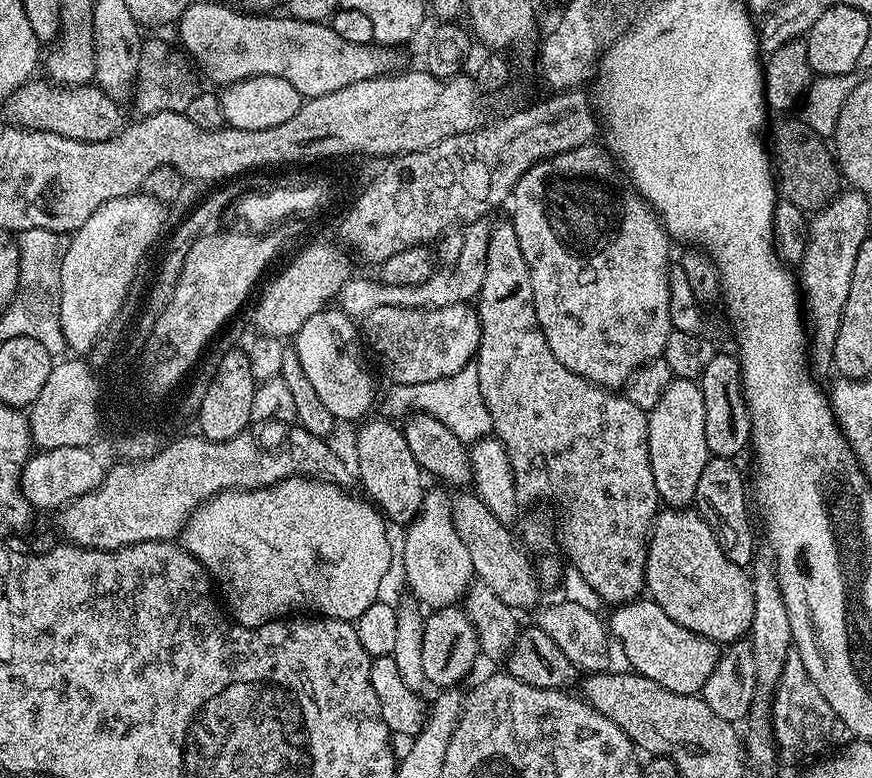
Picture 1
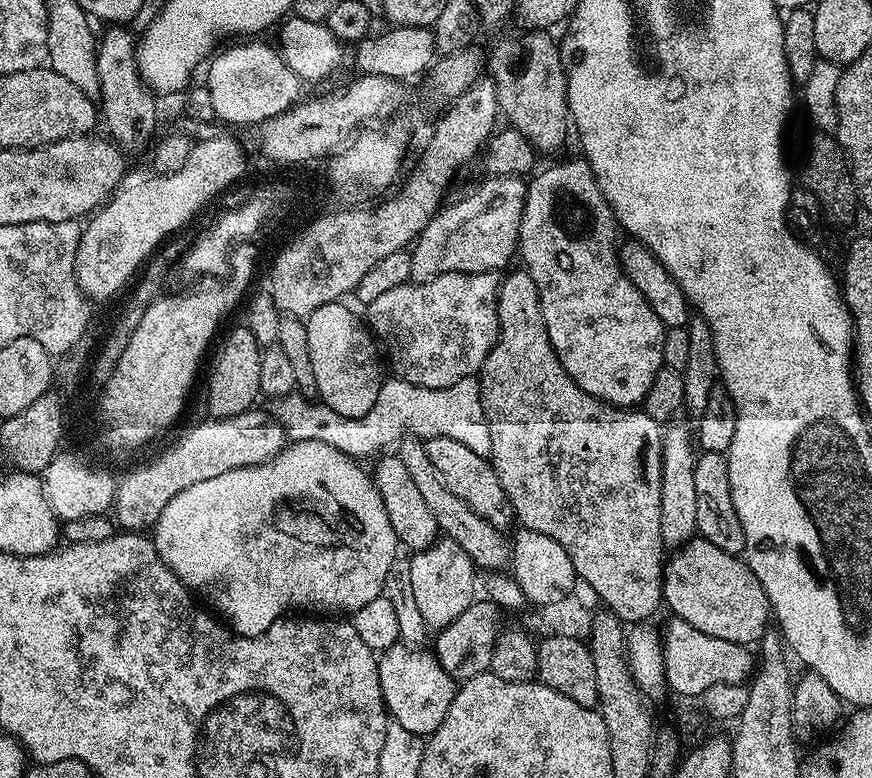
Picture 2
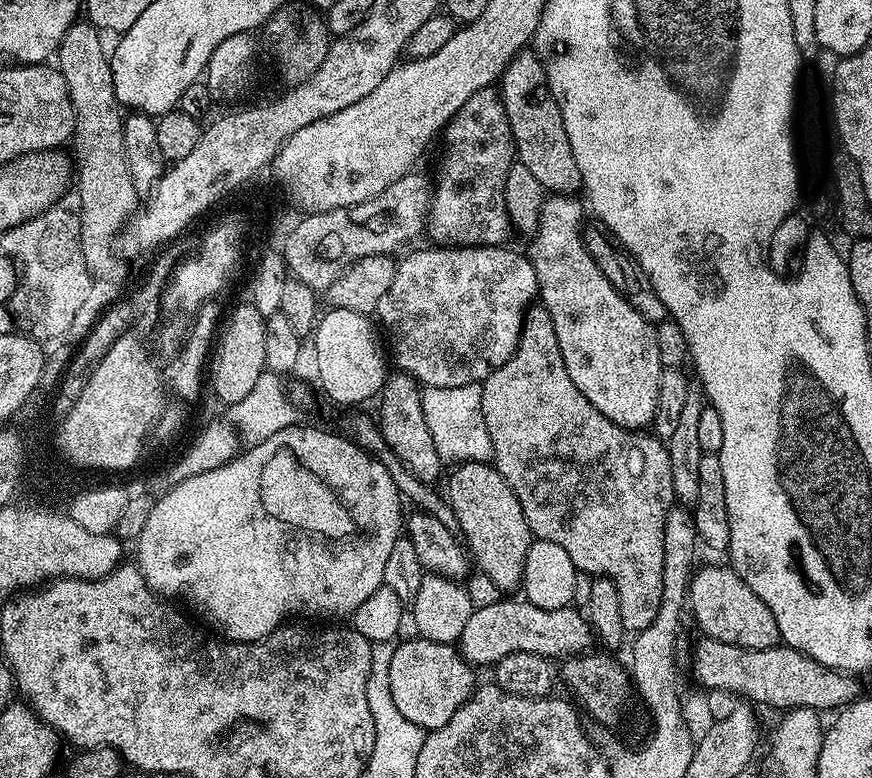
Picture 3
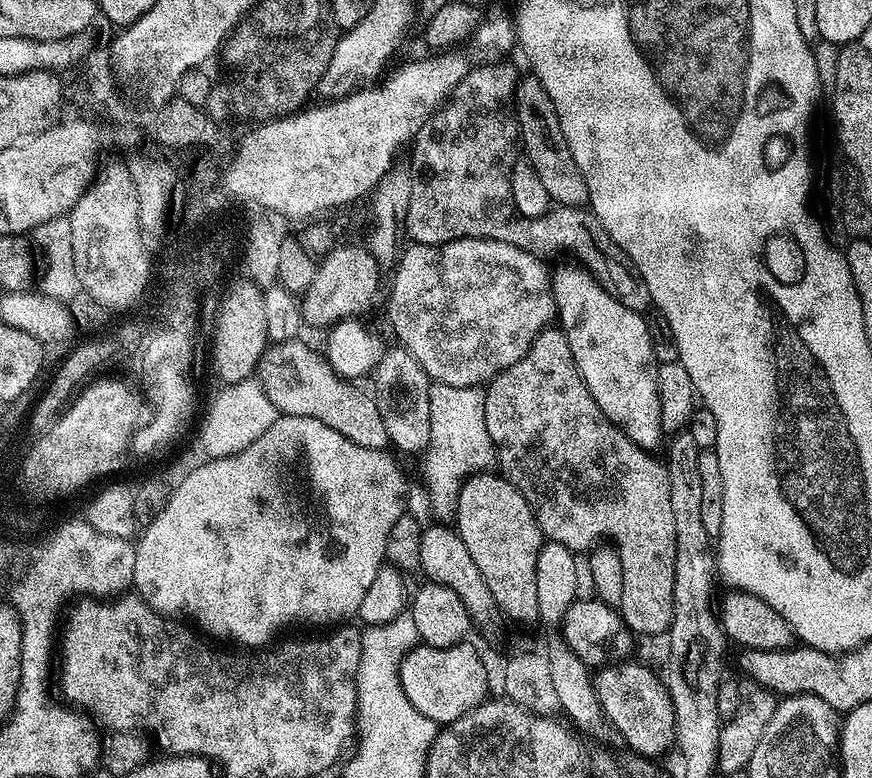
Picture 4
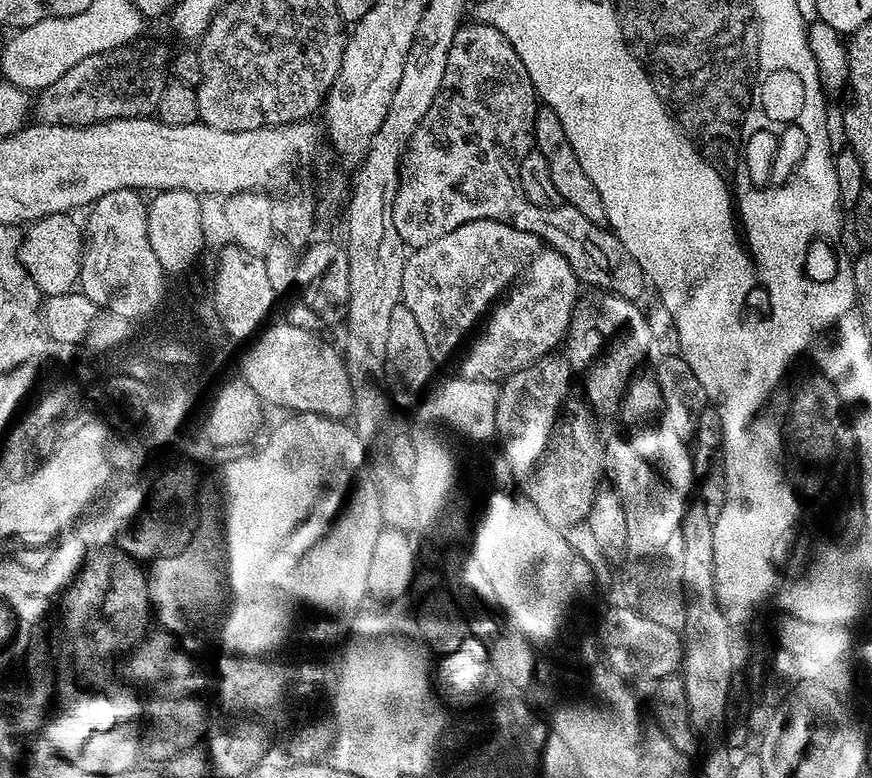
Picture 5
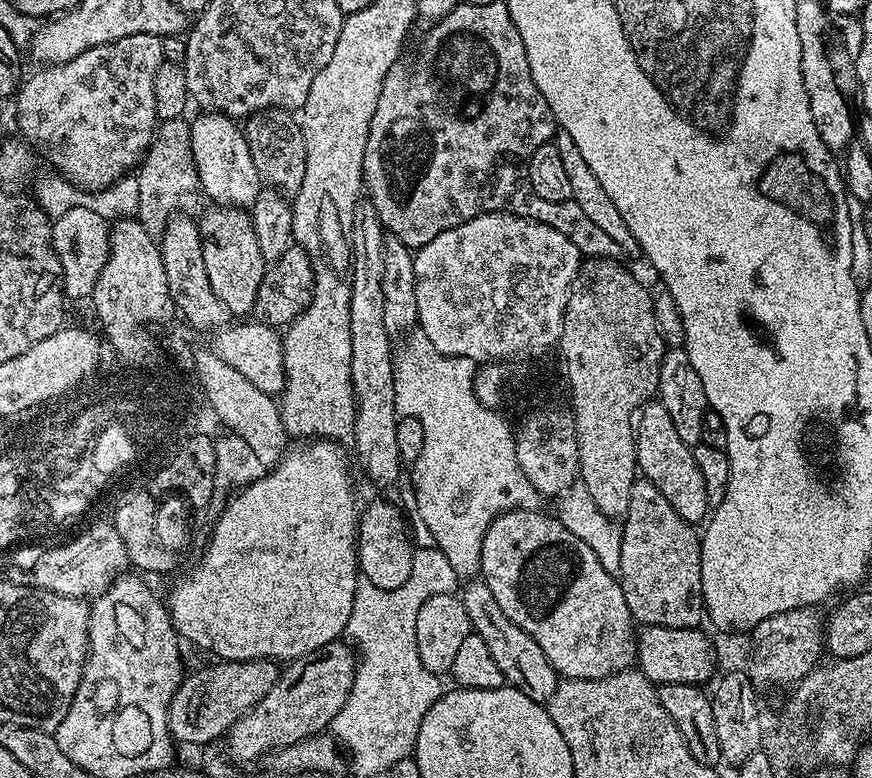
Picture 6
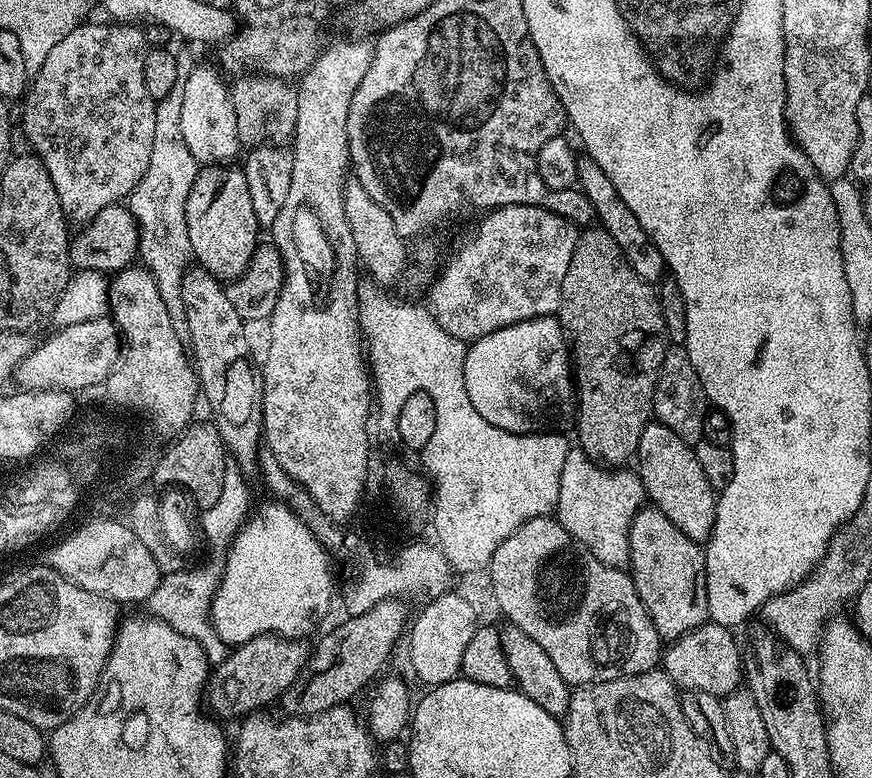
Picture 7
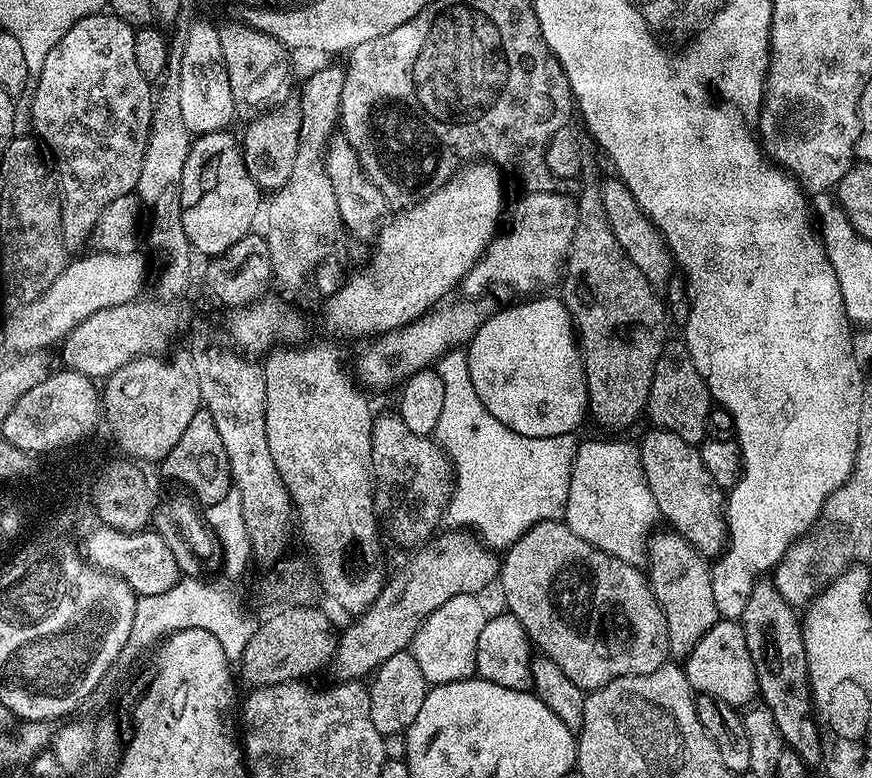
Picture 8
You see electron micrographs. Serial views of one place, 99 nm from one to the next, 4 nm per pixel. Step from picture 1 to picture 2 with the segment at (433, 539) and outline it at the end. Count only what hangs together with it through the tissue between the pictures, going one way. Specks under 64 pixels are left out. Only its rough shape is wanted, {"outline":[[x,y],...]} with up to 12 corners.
{"outline":[[441,538],[408,560],[429,629],[475,601],[478,571]]}

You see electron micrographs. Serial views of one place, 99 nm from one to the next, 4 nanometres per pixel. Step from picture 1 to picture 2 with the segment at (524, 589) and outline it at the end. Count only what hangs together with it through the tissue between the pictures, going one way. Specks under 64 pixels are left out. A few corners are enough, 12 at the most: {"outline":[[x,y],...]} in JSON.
{"outline":[[425,441],[398,455],[434,513],[477,569],[507,569],[512,544],[446,486]]}

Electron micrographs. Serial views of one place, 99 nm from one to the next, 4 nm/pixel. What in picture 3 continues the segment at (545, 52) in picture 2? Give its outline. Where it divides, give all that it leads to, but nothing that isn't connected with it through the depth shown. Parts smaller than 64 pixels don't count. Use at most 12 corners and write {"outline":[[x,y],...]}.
{"outline":[[535,51],[498,91],[518,163],[545,193],[579,193],[582,170]]}

